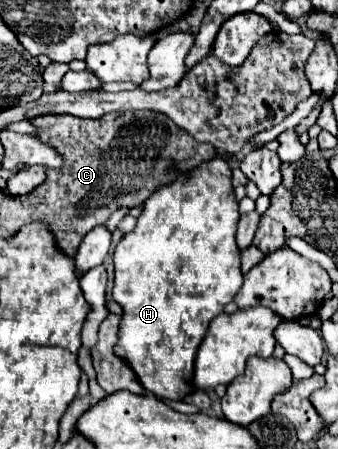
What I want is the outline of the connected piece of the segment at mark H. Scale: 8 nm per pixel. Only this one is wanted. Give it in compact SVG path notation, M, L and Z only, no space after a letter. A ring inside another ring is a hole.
M214 158L186 174L178 174L178 180L170 186L158 188L158 192L144 202L136 228L128 232L114 250L116 278L112 298L122 308L114 354L134 368L144 390L152 392L156 398L184 400L188 394L196 392L190 384L194 376L196 350L210 320L224 312L224 304L228 304L242 286L236 246L238 218L240 214L230 182L230 166L222 158Z

